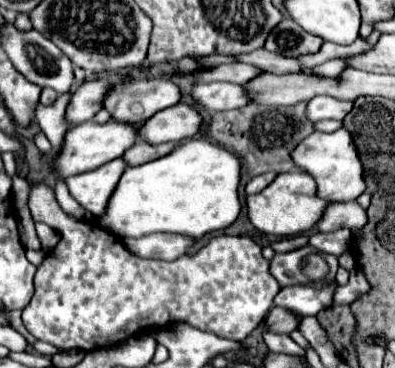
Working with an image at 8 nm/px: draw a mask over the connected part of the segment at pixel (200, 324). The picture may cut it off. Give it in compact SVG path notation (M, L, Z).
M34 183L30 193L30 213L34 221L42 221L60 233L60 243L52 249L44 263L38 267L34 277L34 297L22 313L24 327L40 341L52 343L62 351L82 349L94 351L110 347L128 339L130 335L148 333L148 329L164 327L164 317L168 311L170 323L188 321L190 325L216 333L228 339L246 339L258 323L272 309L272 299L280 291L280 285L270 275L270 261L262 257L262 247L250 237L214 237L204 249L194 255L184 255L176 261L154 261L142 259L126 251L116 235L100 229L94 223L78 221L76 217L64 213L56 201L54 189L44 183Z

